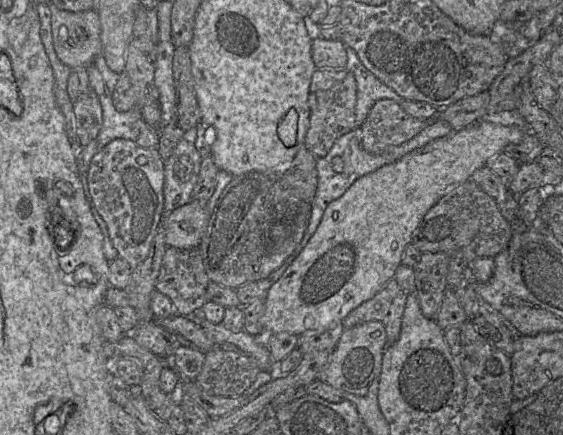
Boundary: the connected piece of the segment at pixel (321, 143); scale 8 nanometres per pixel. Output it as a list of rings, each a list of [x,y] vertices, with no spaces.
[[[316,68],[312,75],[308,96],[309,128],[303,143],[303,147],[315,159],[325,157],[340,136],[356,127],[356,102],[357,84],[353,73],[345,68]]]

